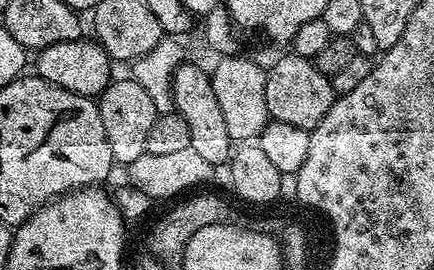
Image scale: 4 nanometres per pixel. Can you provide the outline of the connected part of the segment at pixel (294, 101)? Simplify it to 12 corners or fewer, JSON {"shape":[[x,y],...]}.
{"shape":[[286,53],[266,72],[276,123],[311,131],[337,98],[314,62]]}

